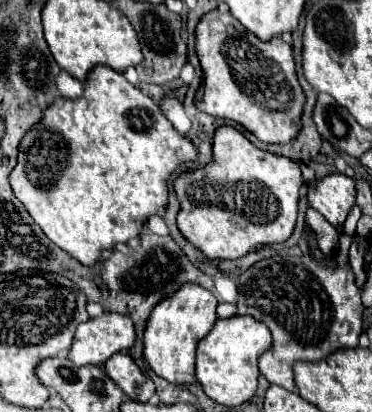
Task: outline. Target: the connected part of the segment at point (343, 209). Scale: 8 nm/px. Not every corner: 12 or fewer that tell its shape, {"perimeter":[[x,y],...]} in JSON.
{"perimeter":[[334,172],[308,186],[308,204],[332,226],[356,202],[354,180]]}

